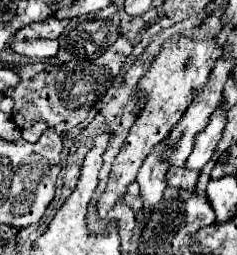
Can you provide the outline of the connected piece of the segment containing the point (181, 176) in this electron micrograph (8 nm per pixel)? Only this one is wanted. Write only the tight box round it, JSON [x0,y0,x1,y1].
[165,166,199,192]

